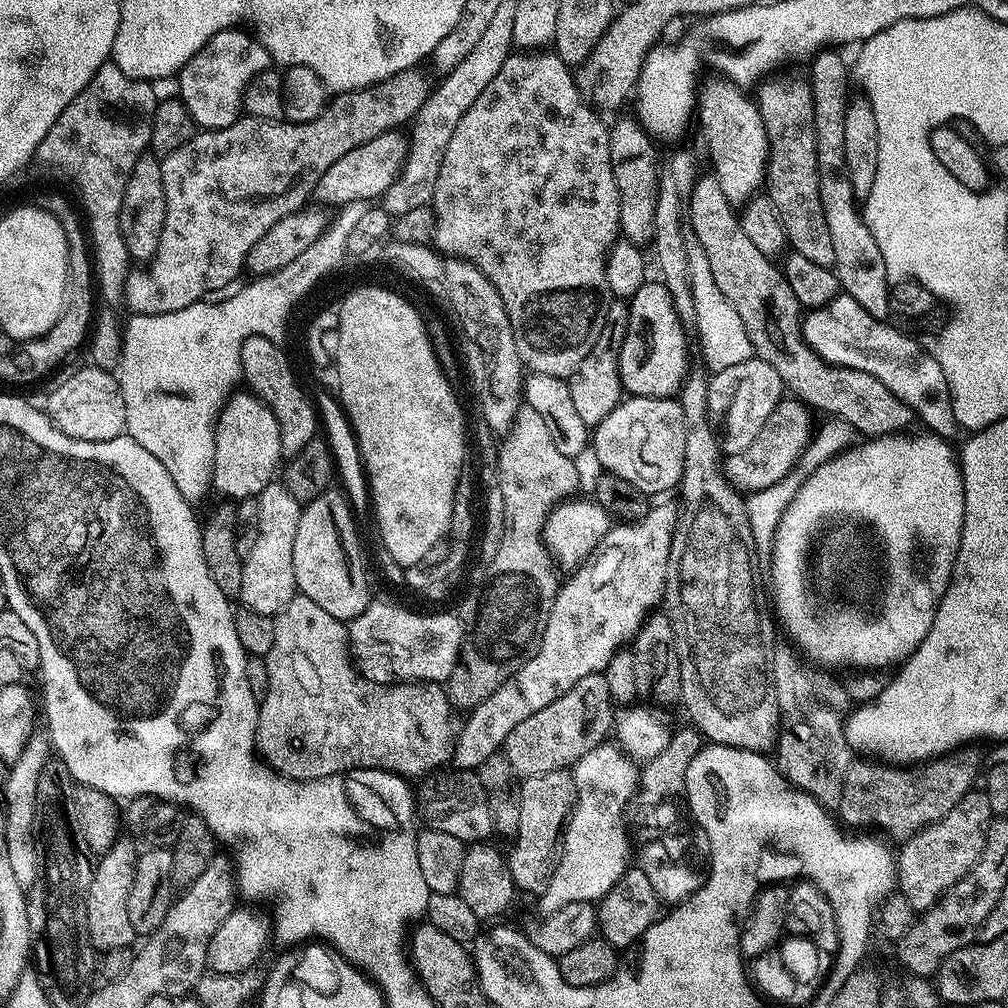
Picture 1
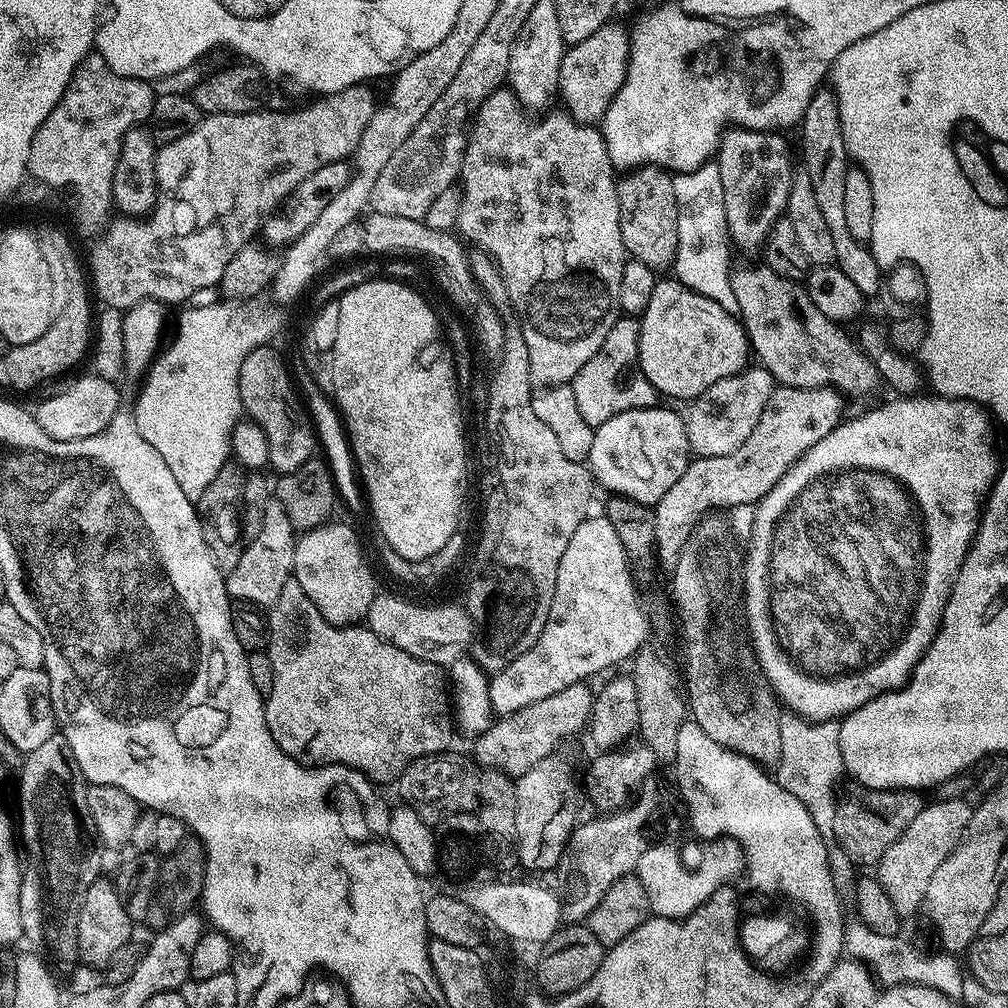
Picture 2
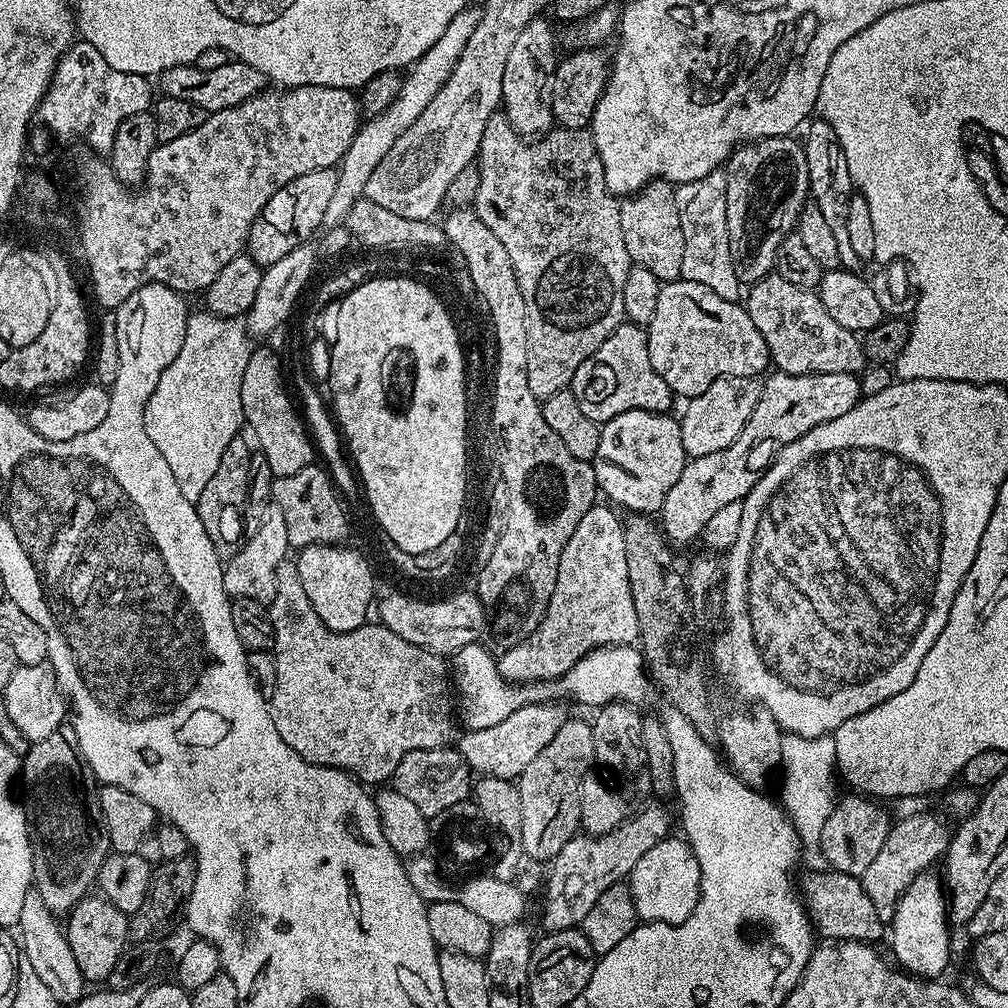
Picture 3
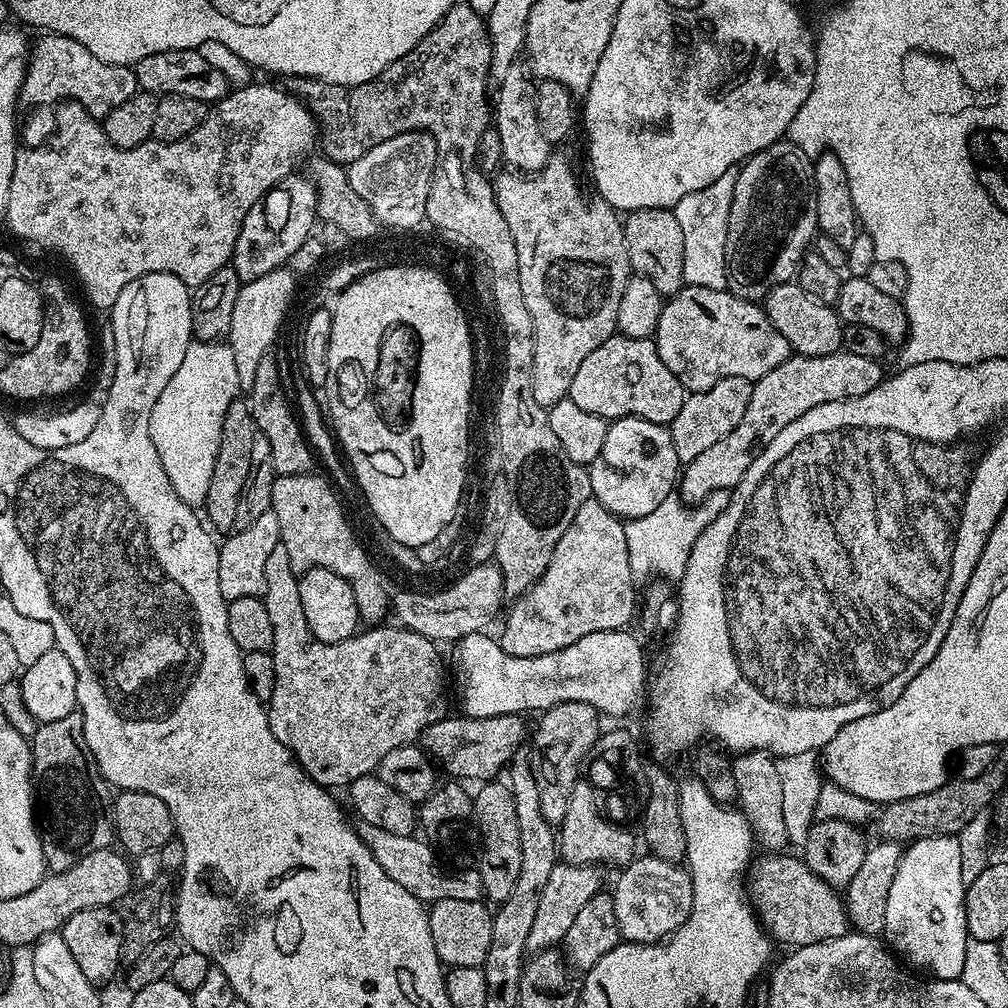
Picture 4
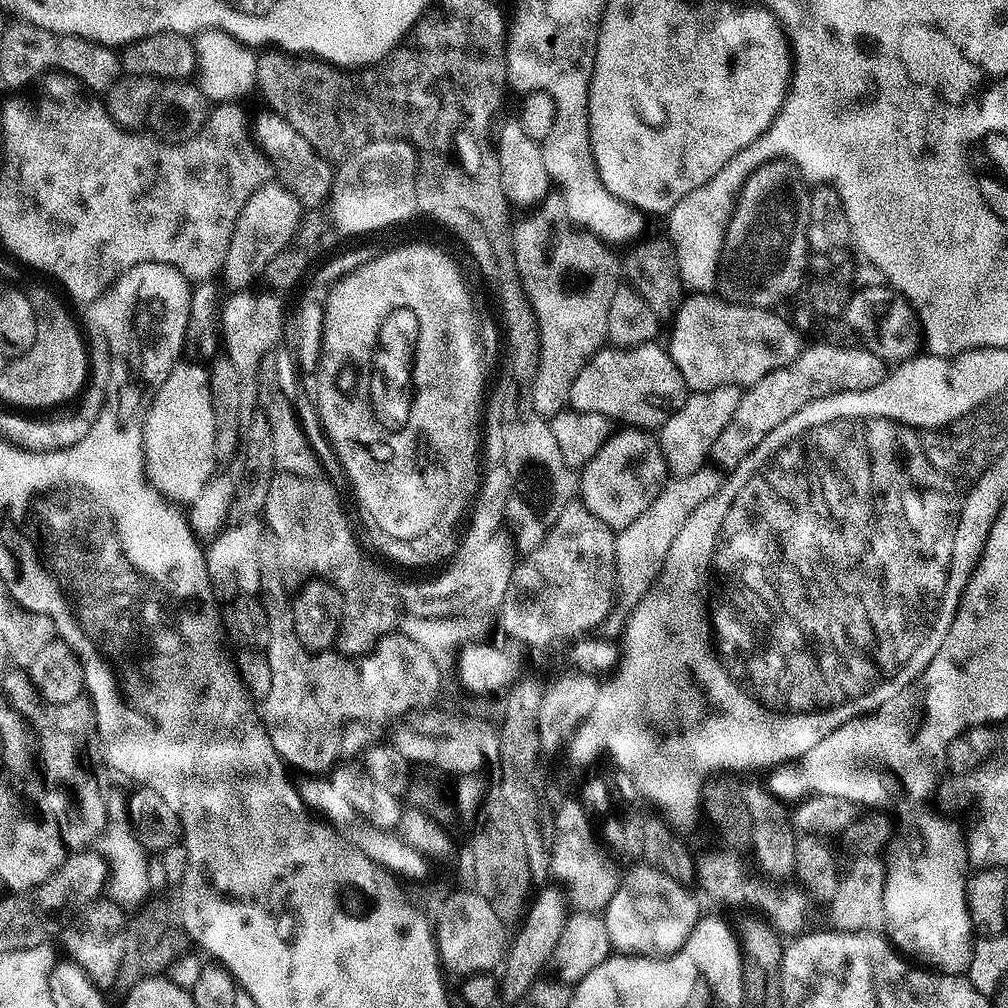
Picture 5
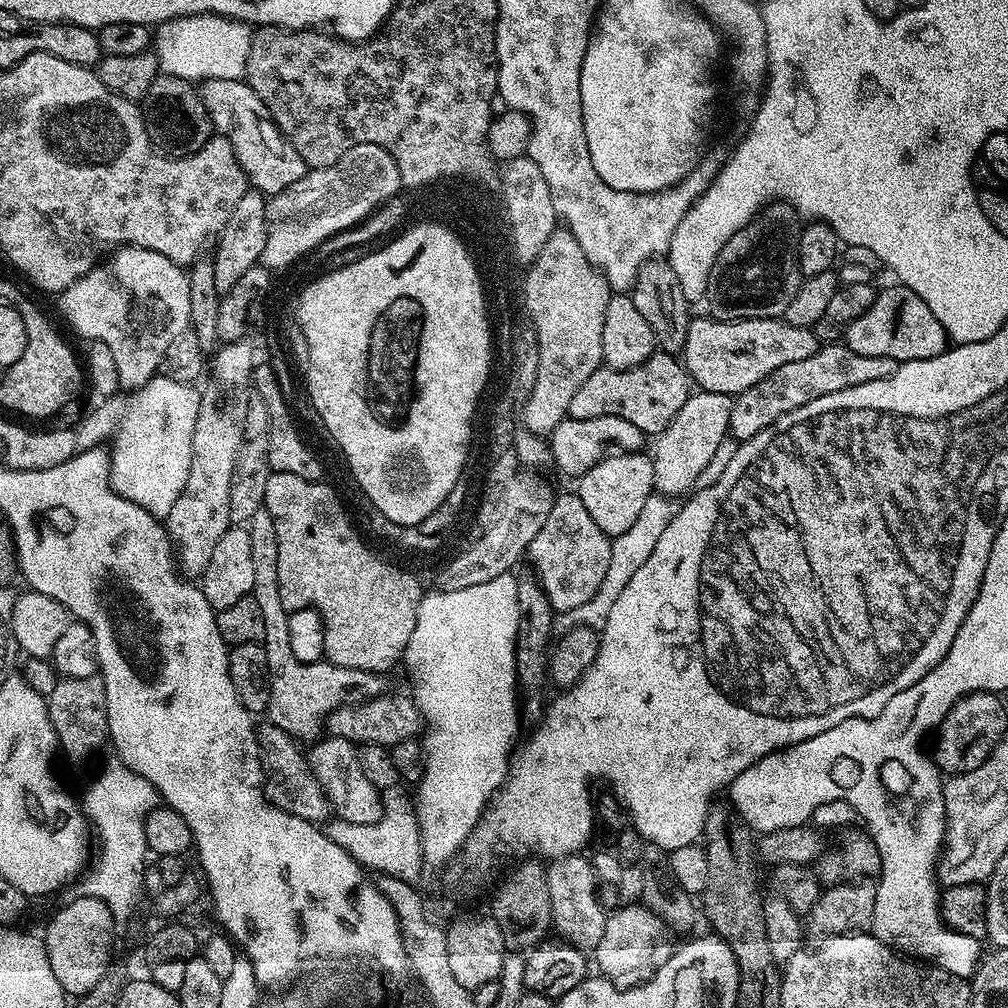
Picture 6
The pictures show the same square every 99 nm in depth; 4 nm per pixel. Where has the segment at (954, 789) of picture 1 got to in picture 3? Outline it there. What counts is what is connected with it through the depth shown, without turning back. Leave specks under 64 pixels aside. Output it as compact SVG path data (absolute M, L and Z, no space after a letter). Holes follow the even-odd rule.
M848 794L833 806L833 812L822 829L820 848L827 860L827 867L837 872L845 872L851 876L863 877L870 862L882 850L882 842L886 842L888 832L892 829L893 821L889 813L879 808L879 803L873 802L864 794Z

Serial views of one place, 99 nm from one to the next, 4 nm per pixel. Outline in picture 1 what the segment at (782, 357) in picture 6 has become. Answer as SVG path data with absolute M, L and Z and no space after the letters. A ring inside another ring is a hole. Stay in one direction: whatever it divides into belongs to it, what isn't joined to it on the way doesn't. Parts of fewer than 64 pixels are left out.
M649 279L640 287L638 294L632 296L628 304L628 329L626 330L626 338L620 347L620 380L623 381L627 393L630 393L632 396L658 396L661 398L672 398L679 393L690 372L690 369L688 369L688 340L684 337L683 327L685 328L685 325L682 323L679 314L676 313L676 306L668 293L668 287L659 279Z

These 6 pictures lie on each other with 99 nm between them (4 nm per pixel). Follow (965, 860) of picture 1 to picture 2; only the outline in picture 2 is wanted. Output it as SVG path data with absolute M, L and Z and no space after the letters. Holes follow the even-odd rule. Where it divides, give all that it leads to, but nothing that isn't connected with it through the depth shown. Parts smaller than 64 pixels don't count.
M937 799L935 803L925 805L918 818L914 818L914 822L906 826L894 846L890 846L890 850L886 850L886 854L878 862L880 885L886 890L886 894L890 894L890 900L894 902L894 908L902 918L908 918L923 909L926 886L930 886L930 878L942 866L942 862L946 862L946 858L959 847L960 841L968 835L968 828L972 825L974 808L967 799Z

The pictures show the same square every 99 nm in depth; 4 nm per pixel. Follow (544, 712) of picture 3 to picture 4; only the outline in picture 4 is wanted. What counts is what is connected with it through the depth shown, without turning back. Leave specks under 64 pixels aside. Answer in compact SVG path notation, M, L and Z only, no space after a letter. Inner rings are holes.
M463 714L445 715L424 731L423 747L429 757L441 769L444 768L456 778L474 778L476 782L487 782L495 779L505 766L515 757L514 752L520 742L525 741L524 722L521 715L494 715L490 718L474 719Z

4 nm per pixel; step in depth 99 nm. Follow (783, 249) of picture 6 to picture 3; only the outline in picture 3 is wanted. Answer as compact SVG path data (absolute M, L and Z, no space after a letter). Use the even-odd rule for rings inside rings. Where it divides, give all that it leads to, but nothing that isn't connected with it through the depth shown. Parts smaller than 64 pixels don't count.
M792 136L750 140L728 157L726 171L726 226L730 238L730 258L734 262L734 274L741 285L751 286L775 269L778 246L782 246L782 242L794 231L804 205L809 203L810 189L804 145Z

